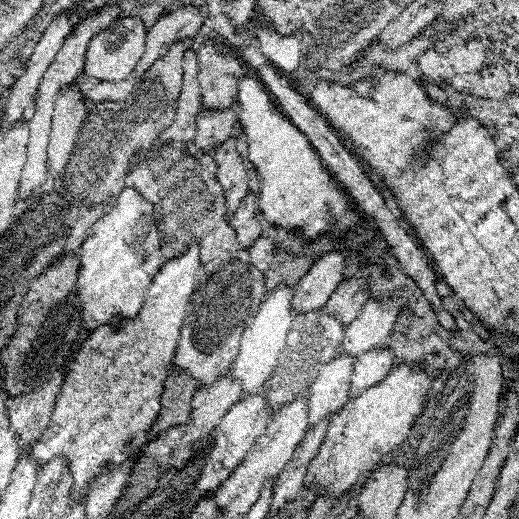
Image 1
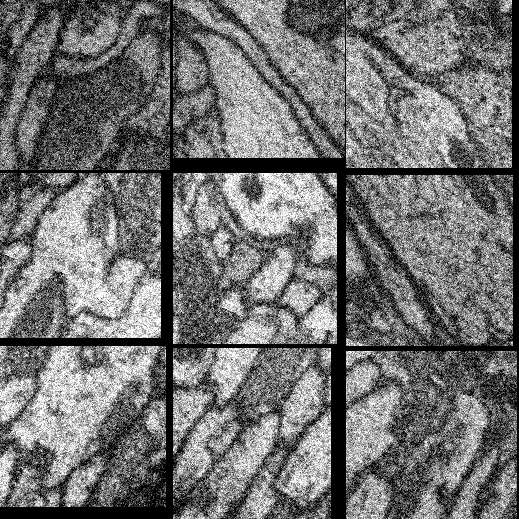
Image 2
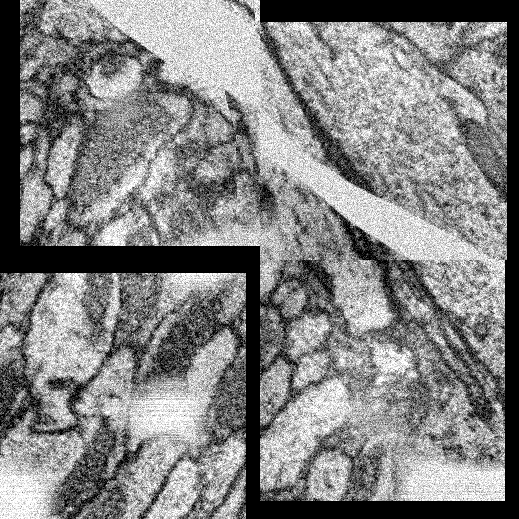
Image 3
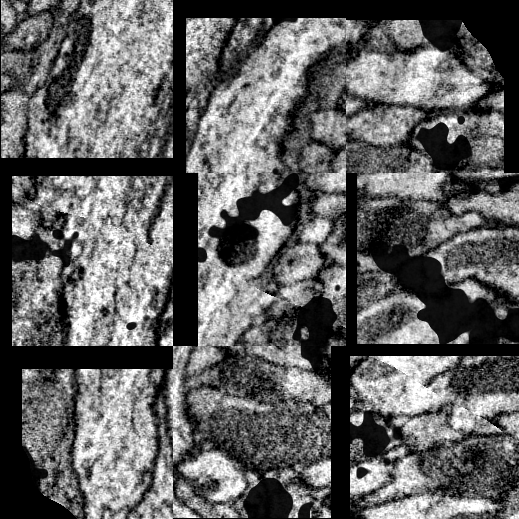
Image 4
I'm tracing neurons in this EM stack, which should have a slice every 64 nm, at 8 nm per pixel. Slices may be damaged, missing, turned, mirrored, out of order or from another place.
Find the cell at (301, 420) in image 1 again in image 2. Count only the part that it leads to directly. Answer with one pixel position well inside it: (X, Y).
(227, 484)

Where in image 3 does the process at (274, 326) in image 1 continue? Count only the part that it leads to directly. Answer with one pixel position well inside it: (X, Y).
(201, 382)

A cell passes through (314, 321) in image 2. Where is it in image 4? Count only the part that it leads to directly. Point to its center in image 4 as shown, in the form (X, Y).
(337, 129)

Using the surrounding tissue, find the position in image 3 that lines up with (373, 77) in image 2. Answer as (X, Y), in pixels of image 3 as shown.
(391, 74)

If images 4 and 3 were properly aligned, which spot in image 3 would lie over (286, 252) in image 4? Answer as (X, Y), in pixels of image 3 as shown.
(257, 204)

